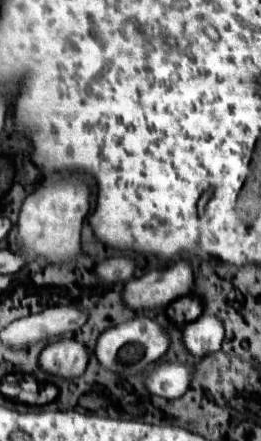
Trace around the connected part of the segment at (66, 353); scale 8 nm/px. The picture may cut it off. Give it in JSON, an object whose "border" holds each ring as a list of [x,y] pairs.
{"border":[[[61,339],[57,343],[47,345],[39,355],[39,367],[51,375],[63,379],[81,377],[87,367],[89,355],[85,345],[75,339]]]}

